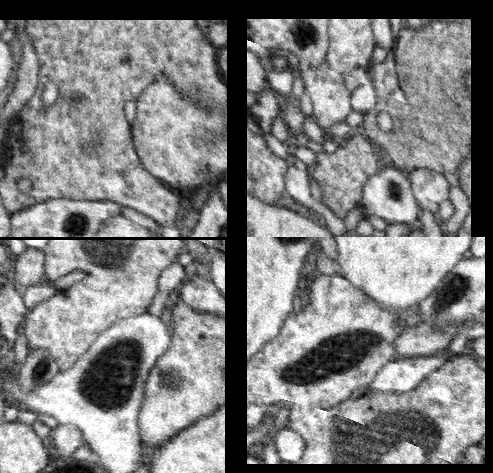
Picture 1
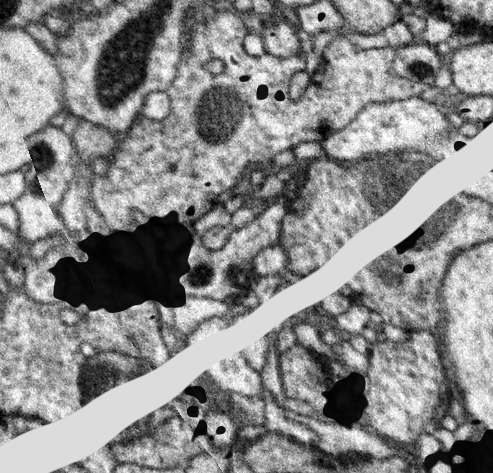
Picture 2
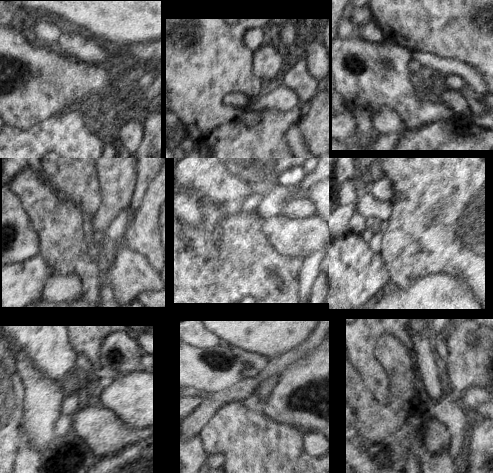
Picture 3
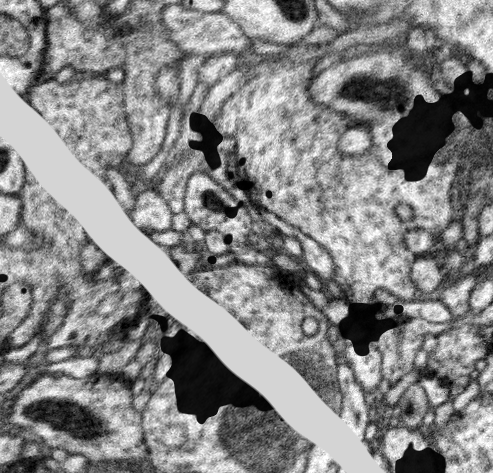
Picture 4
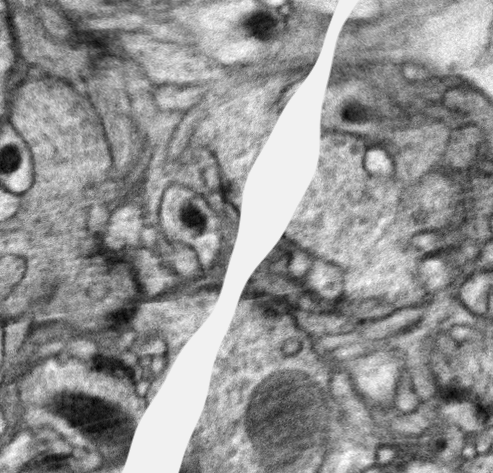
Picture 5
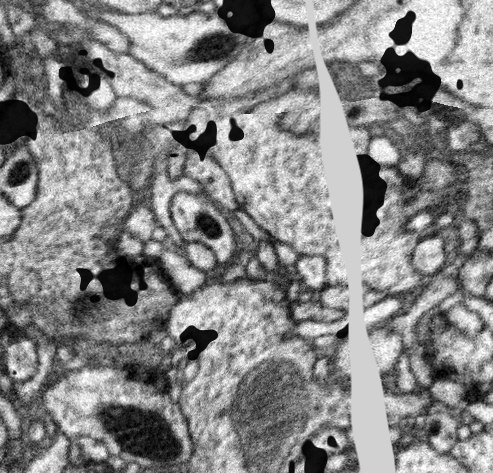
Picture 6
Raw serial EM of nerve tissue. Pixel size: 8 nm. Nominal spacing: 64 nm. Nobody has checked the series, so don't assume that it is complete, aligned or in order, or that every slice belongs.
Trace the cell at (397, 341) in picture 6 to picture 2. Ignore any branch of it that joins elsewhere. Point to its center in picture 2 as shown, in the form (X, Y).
(409, 123)

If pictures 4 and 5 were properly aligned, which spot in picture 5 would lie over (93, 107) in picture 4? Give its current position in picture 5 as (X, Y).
(70, 123)

